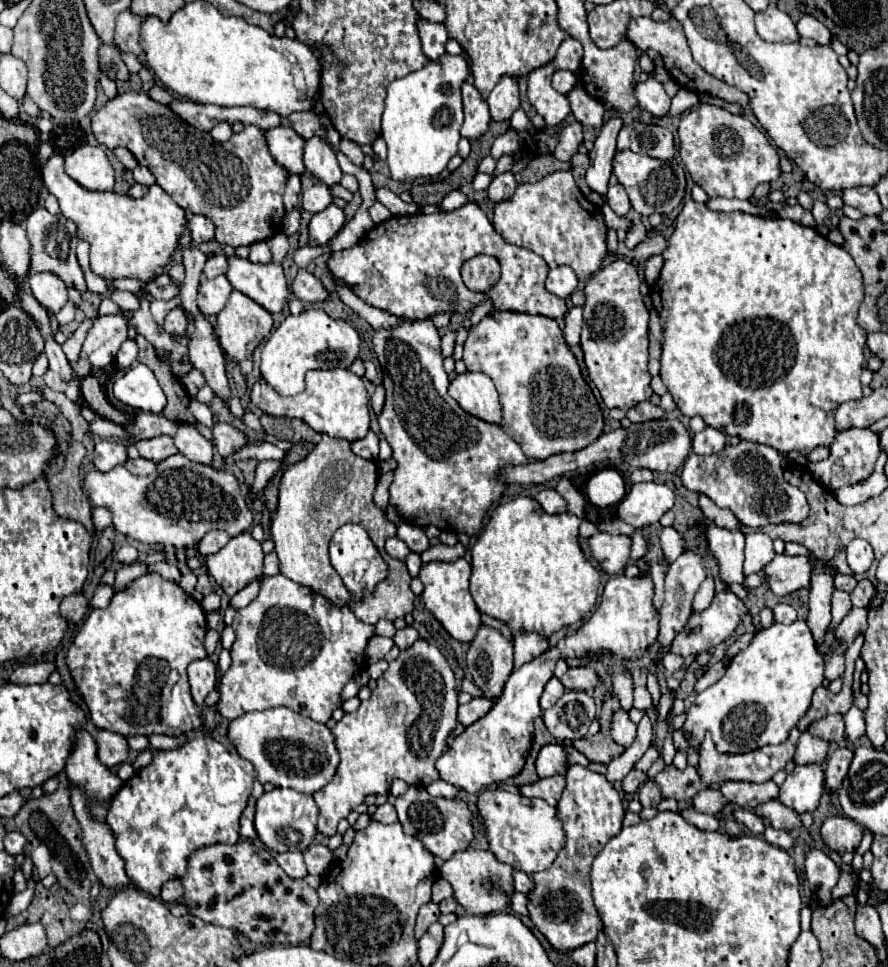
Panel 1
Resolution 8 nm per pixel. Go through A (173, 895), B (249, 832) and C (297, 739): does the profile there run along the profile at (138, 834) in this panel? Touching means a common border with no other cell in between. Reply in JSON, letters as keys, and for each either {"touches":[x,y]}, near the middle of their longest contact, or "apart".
{"A":{"touches":[165,882]},"B":{"touches":[239,818]},"C":{"touches":[247,760]}}

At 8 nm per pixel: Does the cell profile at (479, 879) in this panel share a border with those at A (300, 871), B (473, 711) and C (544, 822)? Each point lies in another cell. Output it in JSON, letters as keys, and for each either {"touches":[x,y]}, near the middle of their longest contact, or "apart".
{"A":"apart","B":"apart","C":{"touches":[500,860]}}

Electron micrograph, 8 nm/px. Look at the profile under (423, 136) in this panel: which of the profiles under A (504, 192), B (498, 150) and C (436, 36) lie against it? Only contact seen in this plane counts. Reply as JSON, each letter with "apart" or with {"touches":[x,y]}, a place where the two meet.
{"A":"apart","B":"apart","C":{"touches":[438,58]}}

